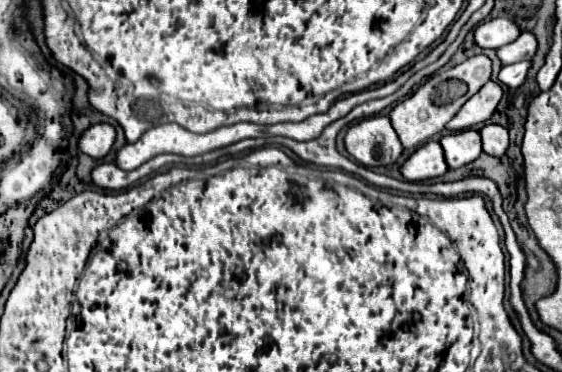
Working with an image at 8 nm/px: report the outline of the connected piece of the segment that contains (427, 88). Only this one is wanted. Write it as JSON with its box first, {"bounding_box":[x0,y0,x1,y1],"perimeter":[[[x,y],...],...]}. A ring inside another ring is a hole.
{"bounding_box":[389,55,493,149],"perimeter":[[[487,55],[469,57],[453,69],[437,71],[411,97],[403,99],[389,115],[393,129],[397,131],[403,147],[415,149],[415,147],[423,145],[427,139],[431,139],[435,133],[443,131],[445,125],[457,115],[457,111],[491,79],[491,65],[493,63]]]}

